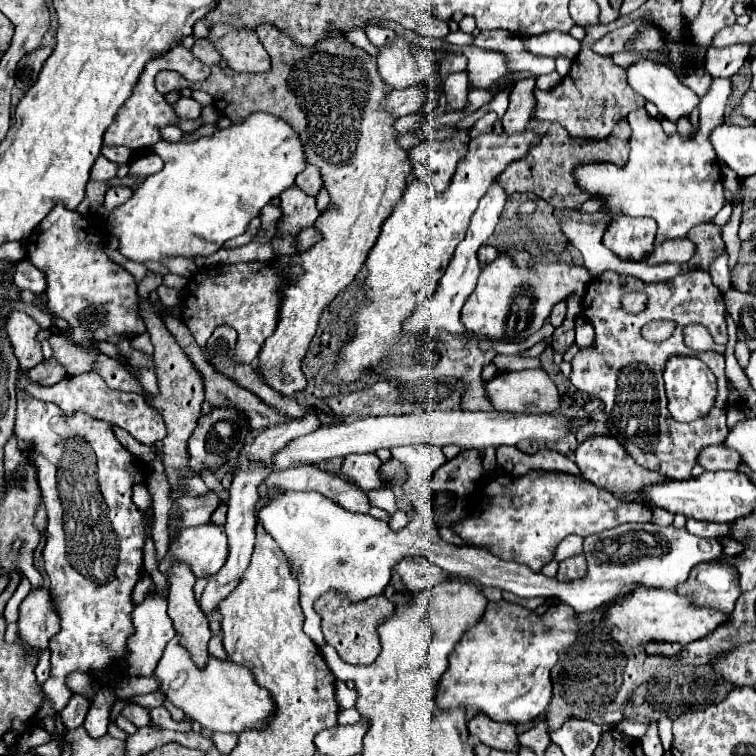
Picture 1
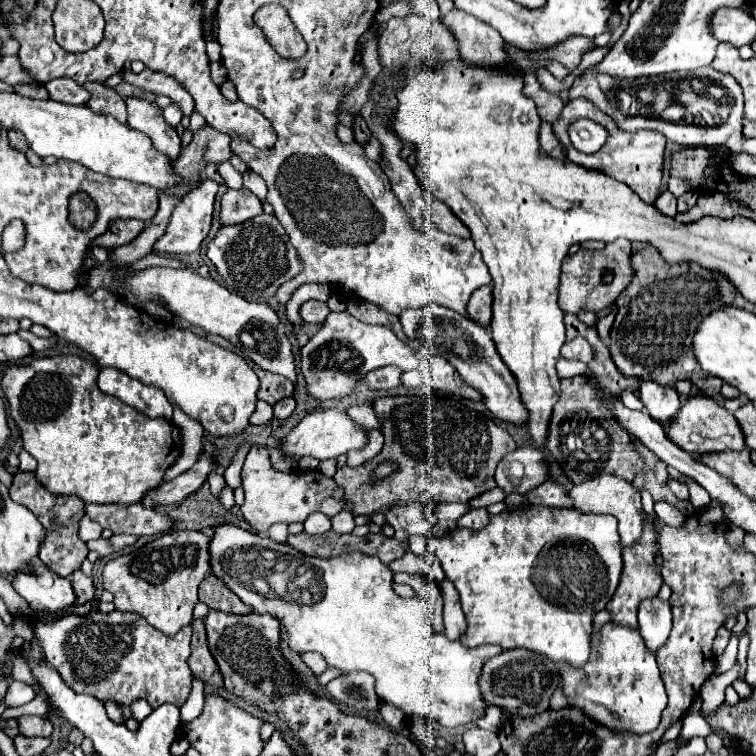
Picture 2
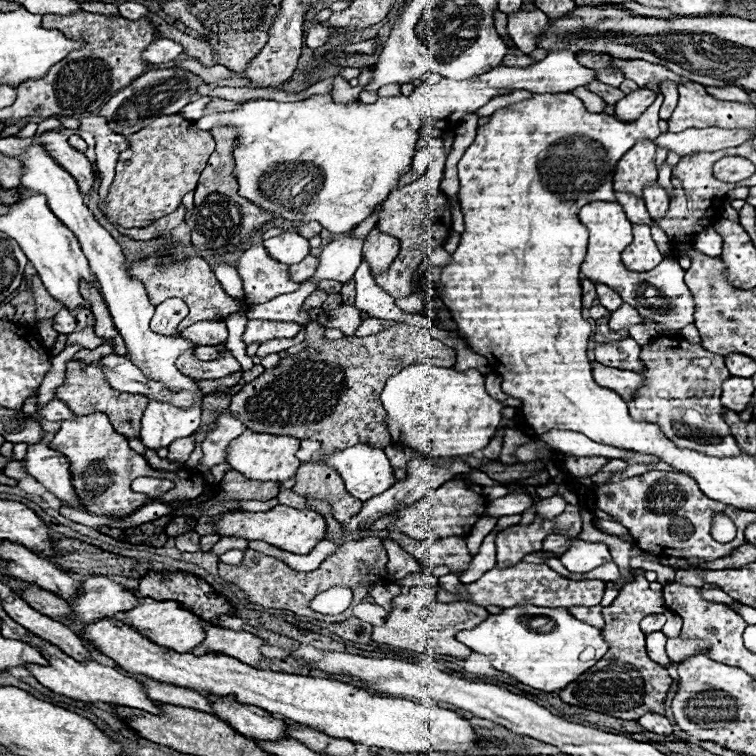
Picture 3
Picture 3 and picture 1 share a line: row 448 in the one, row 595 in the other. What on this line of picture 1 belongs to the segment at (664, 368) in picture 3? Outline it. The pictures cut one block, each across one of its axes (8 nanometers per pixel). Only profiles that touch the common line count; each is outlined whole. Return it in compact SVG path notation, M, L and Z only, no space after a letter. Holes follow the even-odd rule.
M704 562L692 568L688 580L676 590L690 596L698 606L718 608L728 614L734 610L734 602L740 596L738 572L726 562Z

